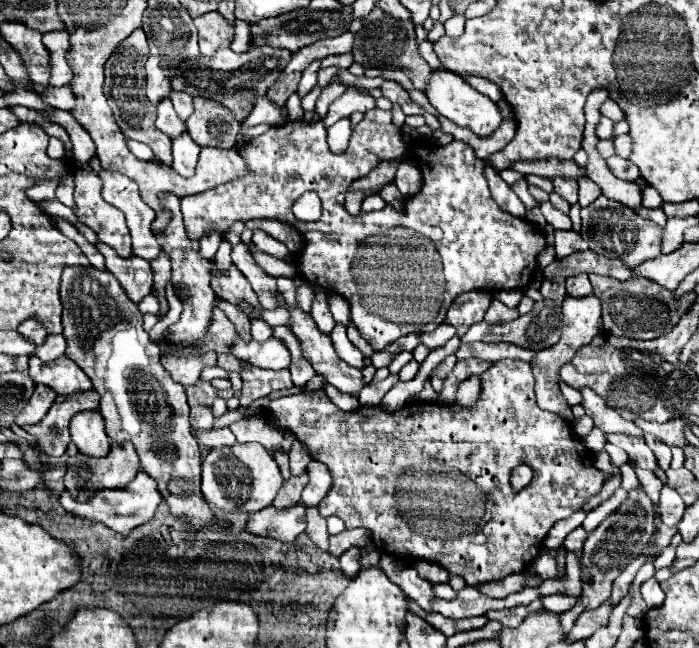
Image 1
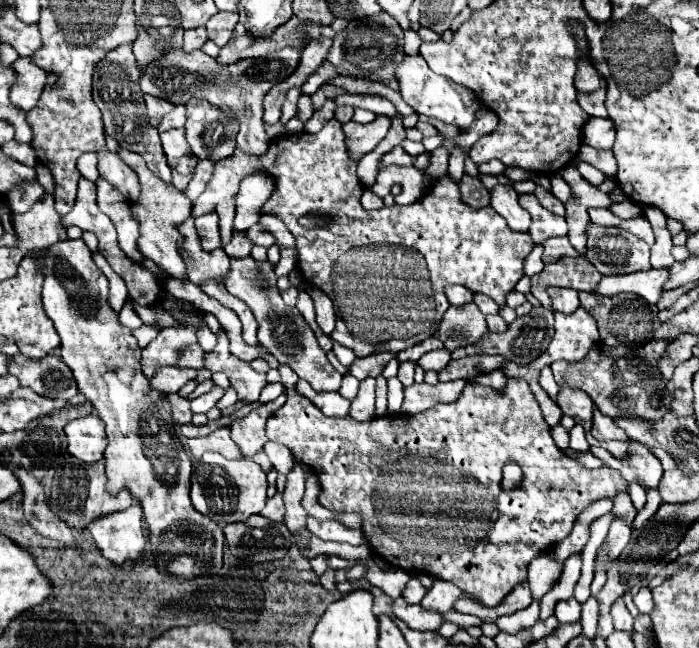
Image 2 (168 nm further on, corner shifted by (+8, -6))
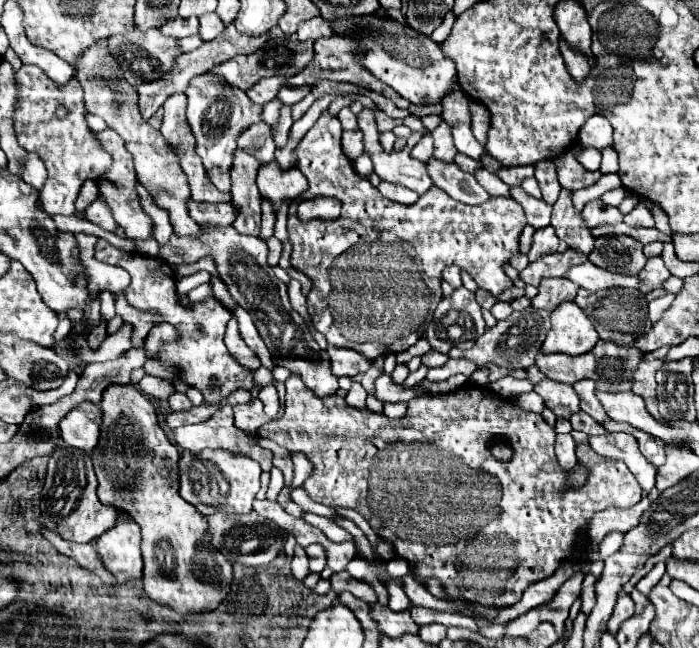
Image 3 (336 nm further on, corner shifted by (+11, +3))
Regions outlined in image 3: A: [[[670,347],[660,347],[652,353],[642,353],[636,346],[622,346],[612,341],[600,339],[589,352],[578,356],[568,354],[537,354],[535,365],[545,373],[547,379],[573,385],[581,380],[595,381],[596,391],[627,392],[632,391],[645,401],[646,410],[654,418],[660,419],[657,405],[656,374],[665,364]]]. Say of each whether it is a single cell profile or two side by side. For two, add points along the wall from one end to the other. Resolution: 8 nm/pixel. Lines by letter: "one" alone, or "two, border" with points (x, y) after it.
A: two, border (644, 353), (632, 374), (632, 390)

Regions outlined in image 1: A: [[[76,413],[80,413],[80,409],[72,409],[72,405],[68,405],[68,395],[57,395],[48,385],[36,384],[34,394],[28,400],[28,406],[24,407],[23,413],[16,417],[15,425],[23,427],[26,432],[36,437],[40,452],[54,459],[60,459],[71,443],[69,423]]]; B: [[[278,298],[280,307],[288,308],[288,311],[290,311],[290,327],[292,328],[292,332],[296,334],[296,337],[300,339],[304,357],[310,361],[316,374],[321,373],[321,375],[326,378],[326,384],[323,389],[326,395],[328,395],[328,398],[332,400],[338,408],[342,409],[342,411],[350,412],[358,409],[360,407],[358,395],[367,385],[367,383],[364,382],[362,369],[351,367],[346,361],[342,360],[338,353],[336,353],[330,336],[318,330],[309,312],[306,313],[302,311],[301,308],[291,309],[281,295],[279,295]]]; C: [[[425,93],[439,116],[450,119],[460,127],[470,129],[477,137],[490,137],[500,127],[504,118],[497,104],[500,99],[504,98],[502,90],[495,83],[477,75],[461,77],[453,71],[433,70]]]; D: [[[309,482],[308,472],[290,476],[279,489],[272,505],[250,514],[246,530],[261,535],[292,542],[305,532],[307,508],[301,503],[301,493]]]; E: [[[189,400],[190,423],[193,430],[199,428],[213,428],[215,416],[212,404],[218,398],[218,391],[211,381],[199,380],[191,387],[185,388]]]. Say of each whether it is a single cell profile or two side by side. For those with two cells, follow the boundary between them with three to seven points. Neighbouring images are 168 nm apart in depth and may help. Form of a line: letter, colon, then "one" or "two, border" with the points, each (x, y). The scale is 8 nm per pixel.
A: two, border (57, 395), (51, 407), (39, 421), (23, 427)
B: two, border (326, 383), (331, 384), (342, 392), (357, 396)
C: two, border (461, 78), (479, 91), (496, 103)
D: two, border (300, 502), (281, 508), (272, 505)
E: one

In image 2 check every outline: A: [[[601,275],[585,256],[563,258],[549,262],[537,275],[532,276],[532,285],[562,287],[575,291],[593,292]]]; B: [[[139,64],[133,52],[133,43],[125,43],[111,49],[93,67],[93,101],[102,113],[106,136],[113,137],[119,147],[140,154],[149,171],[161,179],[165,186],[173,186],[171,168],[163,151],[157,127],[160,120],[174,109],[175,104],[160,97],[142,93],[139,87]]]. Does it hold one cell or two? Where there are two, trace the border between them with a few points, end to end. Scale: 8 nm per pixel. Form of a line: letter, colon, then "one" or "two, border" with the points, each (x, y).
A: one
B: two, border (145, 94), (142, 98), (148, 121), (156, 128)

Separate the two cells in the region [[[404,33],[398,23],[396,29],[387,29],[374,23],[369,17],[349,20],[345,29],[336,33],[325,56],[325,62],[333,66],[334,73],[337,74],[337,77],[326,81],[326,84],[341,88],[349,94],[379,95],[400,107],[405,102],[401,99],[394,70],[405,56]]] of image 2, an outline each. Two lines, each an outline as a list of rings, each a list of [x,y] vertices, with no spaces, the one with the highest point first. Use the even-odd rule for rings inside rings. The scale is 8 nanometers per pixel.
[[[369,17],[349,20],[345,29],[336,33],[336,37],[333,38],[325,62],[333,66],[334,73],[337,75],[368,79],[369,82],[383,83],[393,90],[399,90],[394,70],[405,56],[404,33],[398,23],[396,29],[387,29],[374,23]]]
[[[337,75],[337,77],[326,81],[326,84],[341,88],[343,92],[349,94],[379,95],[380,97],[389,99],[396,107],[400,107],[402,103],[405,103],[401,99],[399,90],[393,90],[391,87],[384,86],[383,83],[369,82],[368,79],[349,78],[348,76]]]

